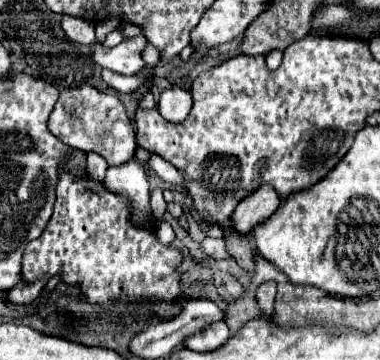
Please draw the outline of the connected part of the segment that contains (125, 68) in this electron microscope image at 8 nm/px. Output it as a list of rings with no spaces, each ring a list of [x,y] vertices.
[[[138,35],[132,39],[124,39],[120,45],[112,49],[104,49],[102,43],[92,43],[92,59],[104,69],[110,69],[120,75],[132,75],[144,67],[142,51],[148,45],[148,41]]]

